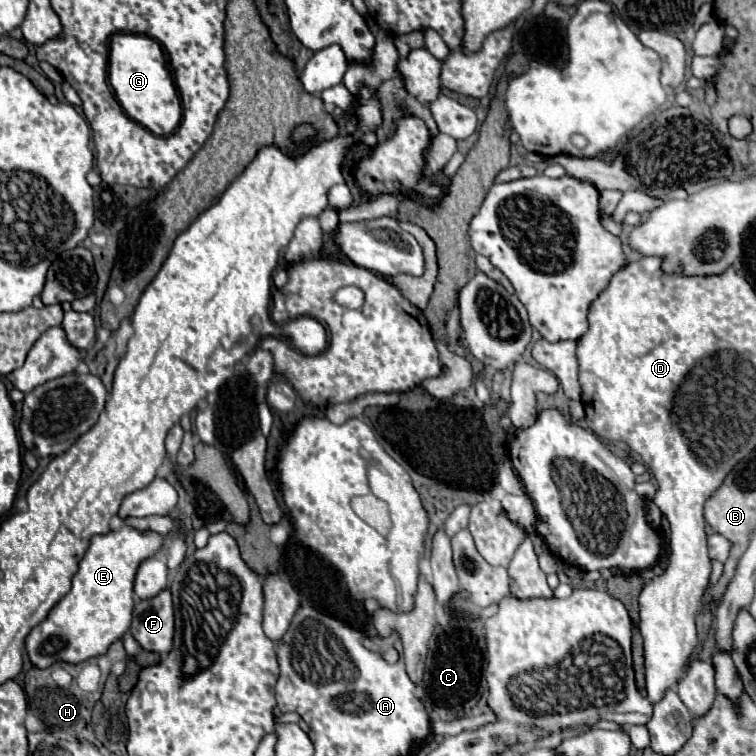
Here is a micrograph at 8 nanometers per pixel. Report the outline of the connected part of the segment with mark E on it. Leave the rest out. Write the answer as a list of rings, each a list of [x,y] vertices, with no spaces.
[[[122,526],[118,532],[92,538],[88,552],[80,560],[78,574],[72,578],[70,592],[36,628],[32,628],[26,638],[26,652],[32,664],[38,668],[48,668],[60,660],[78,664],[106,654],[108,646],[120,640],[130,628],[134,608],[134,578],[138,566],[162,550],[162,534],[152,530],[136,530],[130,526]]]

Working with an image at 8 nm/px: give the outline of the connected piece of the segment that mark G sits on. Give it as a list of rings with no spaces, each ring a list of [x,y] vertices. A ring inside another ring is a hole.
[[[114,34],[108,56],[108,82],[124,112],[158,136],[170,134],[182,116],[182,104],[160,44],[142,34]]]

